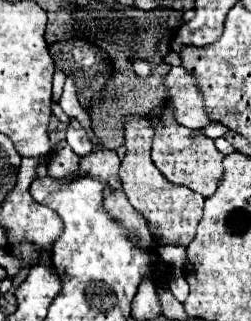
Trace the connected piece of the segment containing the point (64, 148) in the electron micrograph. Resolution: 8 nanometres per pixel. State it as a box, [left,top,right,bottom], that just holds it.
[49,142,79,178]

